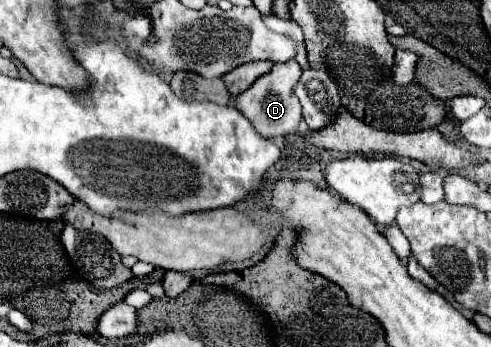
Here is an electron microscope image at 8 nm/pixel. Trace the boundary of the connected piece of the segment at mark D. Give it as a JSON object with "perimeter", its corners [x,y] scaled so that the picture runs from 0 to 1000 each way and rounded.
{"perimeter":[[[605,176],[564,182],[552,210],[527,222],[503,262],[495,262],[487,280],[479,280],[479,308],[511,349],[519,378],[540,401],[564,401],[601,389],[605,366],[613,354],[613,303],[601,280],[597,256],[613,222],[613,193]]]}

